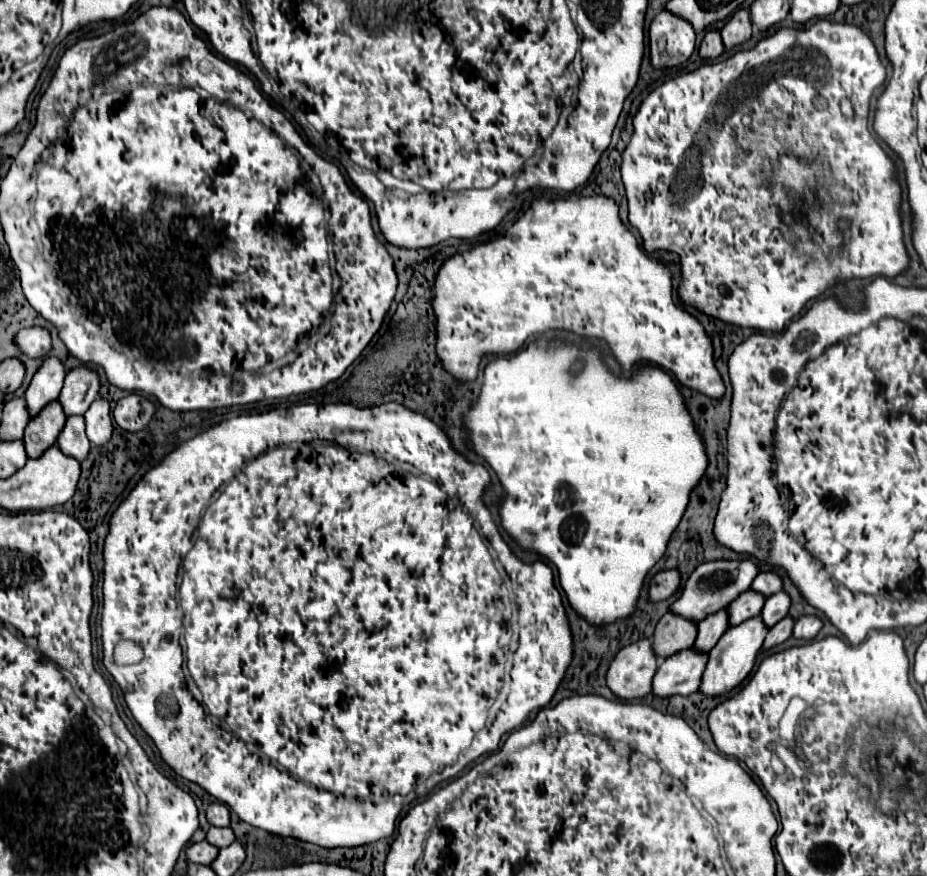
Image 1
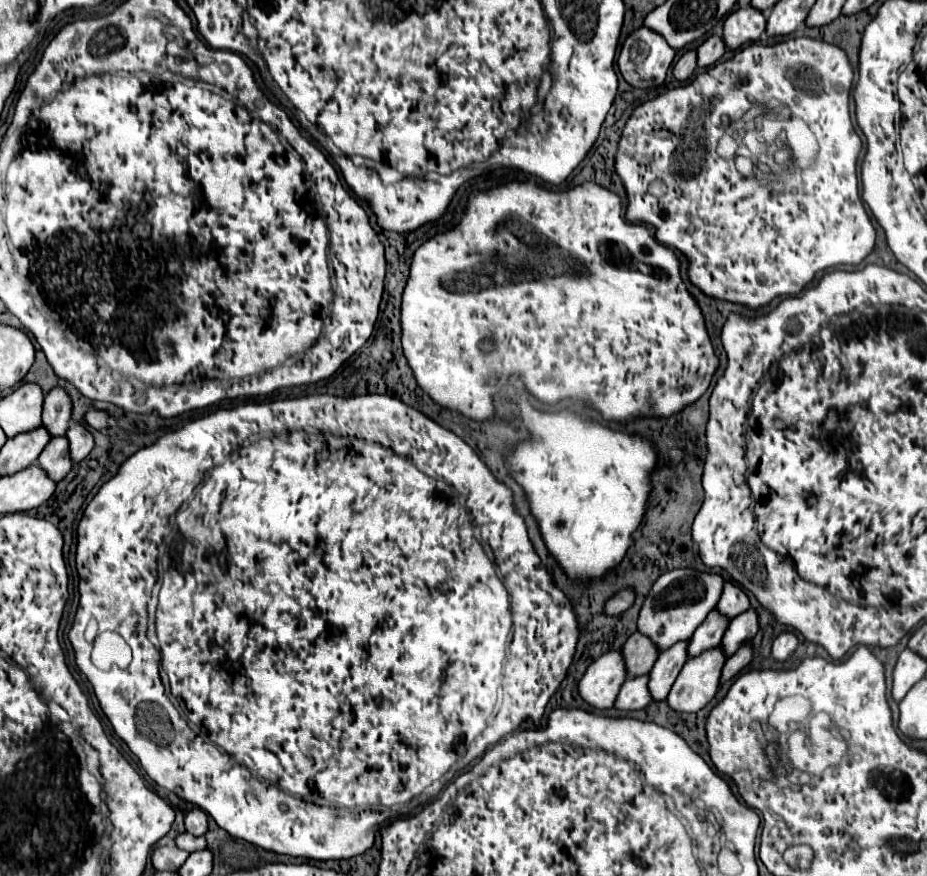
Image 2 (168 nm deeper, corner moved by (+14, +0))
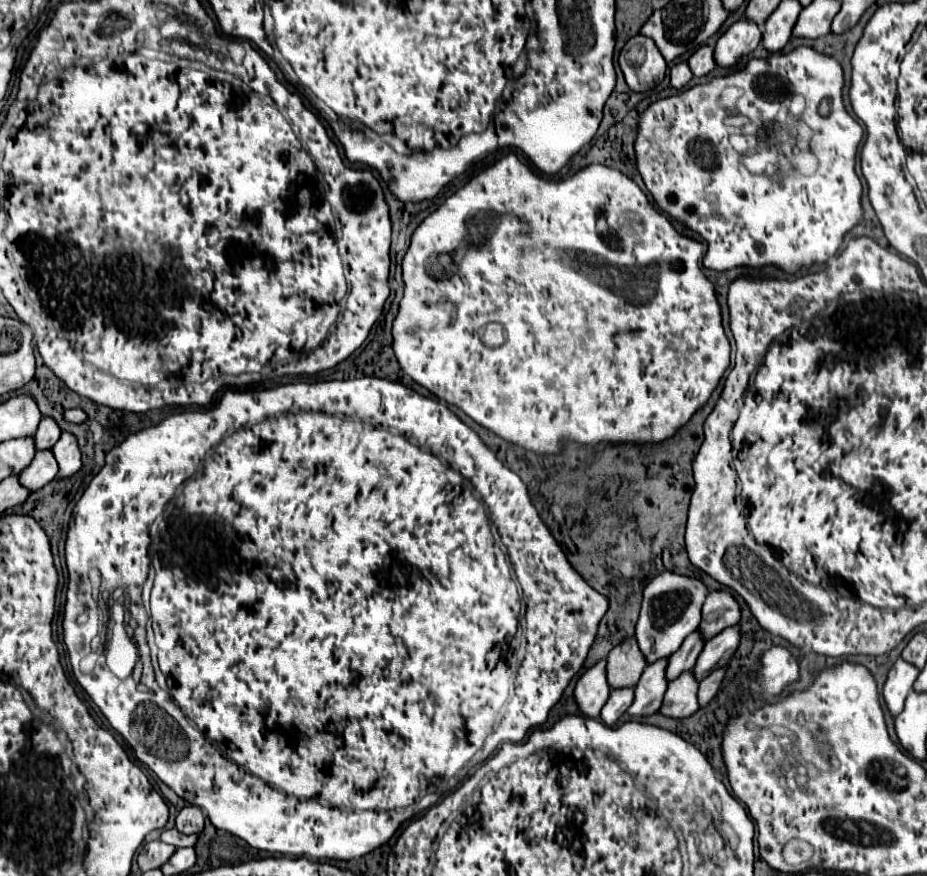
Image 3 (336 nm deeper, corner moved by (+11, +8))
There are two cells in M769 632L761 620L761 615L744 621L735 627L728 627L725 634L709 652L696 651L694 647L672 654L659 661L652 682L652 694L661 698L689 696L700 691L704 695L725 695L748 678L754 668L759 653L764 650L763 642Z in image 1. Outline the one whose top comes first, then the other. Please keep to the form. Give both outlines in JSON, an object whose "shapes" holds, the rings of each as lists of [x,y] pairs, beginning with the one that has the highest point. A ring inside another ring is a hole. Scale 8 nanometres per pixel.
{"shapes":[[[[761,615],[744,621],[735,627],[728,627],[718,643],[709,651],[709,659],[699,688],[700,693],[708,696],[725,695],[748,678],[754,668],[759,653],[764,650],[763,642],[769,632],[768,627],[761,620]]],[[[694,647],[663,658],[653,676],[652,694],[676,698],[698,692],[708,659],[709,652],[696,651]]]]}

